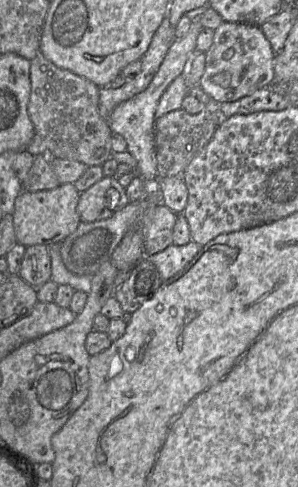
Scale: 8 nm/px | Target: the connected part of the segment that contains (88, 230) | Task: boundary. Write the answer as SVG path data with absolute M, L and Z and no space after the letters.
M147 197L129 202L111 217L94 221L80 222L77 229L60 243L60 254L65 267L76 275L93 276L101 264L110 257L124 235L132 227L141 225L144 232L144 254L153 255L173 244L173 228L177 214L162 202L152 204Z

